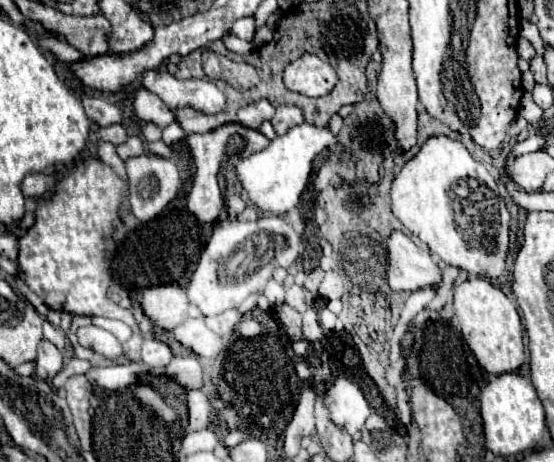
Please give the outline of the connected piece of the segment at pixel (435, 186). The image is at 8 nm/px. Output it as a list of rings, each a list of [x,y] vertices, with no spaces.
[[[431,137],[419,153],[401,169],[393,179],[391,187],[393,215],[423,243],[429,245],[431,253],[443,263],[469,271],[473,265],[473,277],[499,279],[505,273],[505,261],[509,253],[509,227],[511,215],[501,195],[497,195],[497,180],[489,171],[475,161],[461,141],[449,137]]]

